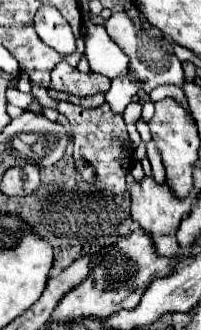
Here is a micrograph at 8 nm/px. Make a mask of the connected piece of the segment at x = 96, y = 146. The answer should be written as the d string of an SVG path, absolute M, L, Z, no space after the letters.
M31 86L31 94L49 108L55 108L57 112L65 114L69 124L71 124L71 140L73 140L73 158L75 158L75 168L83 176L83 180L91 186L95 186L101 192L121 196L127 190L127 174L133 166L133 148L127 136L125 120L121 114L111 112L109 104L103 102L97 108L81 108L71 102L55 102L47 96L45 88Z

